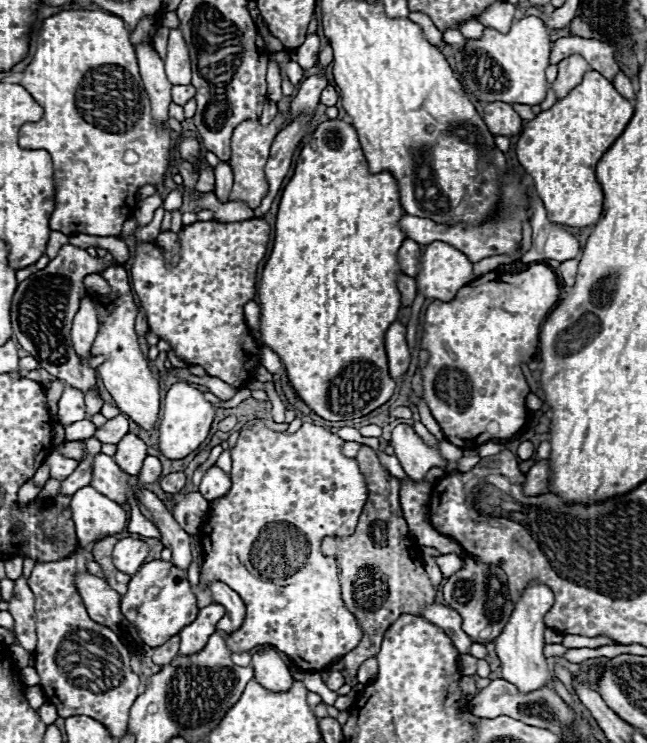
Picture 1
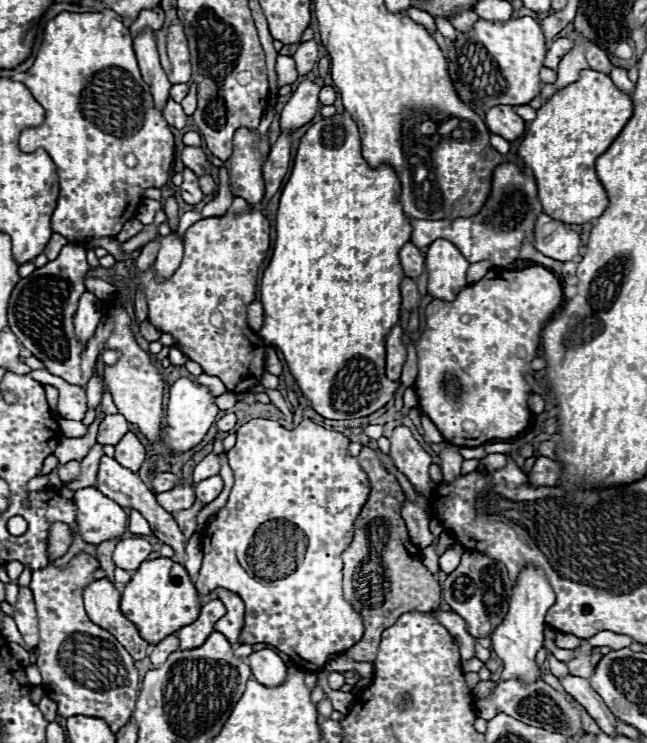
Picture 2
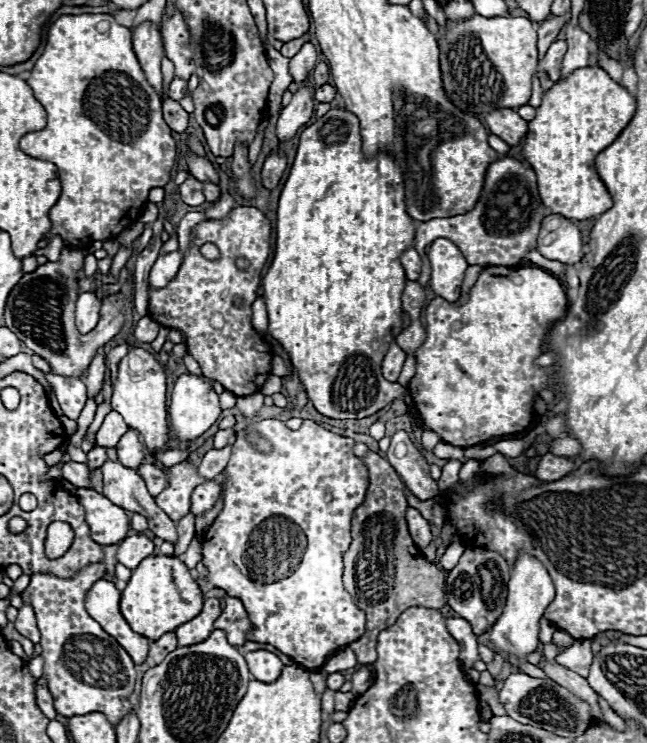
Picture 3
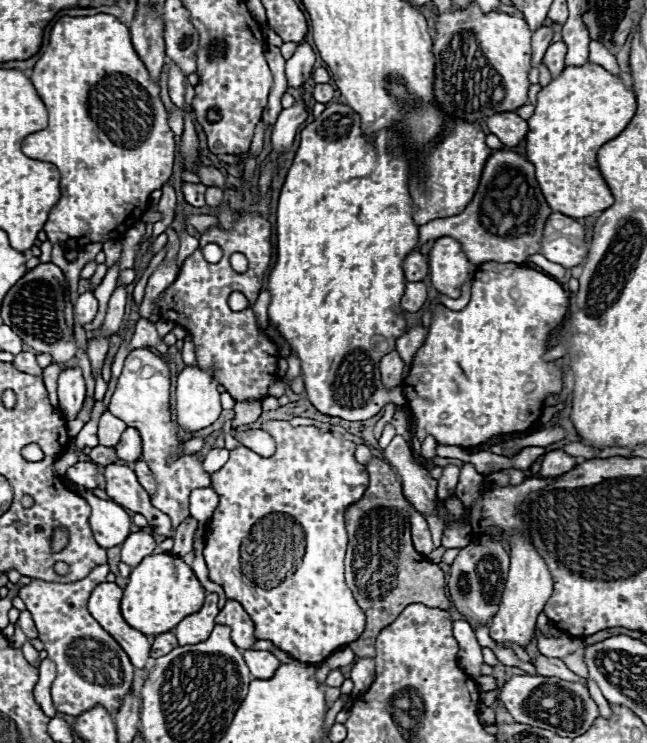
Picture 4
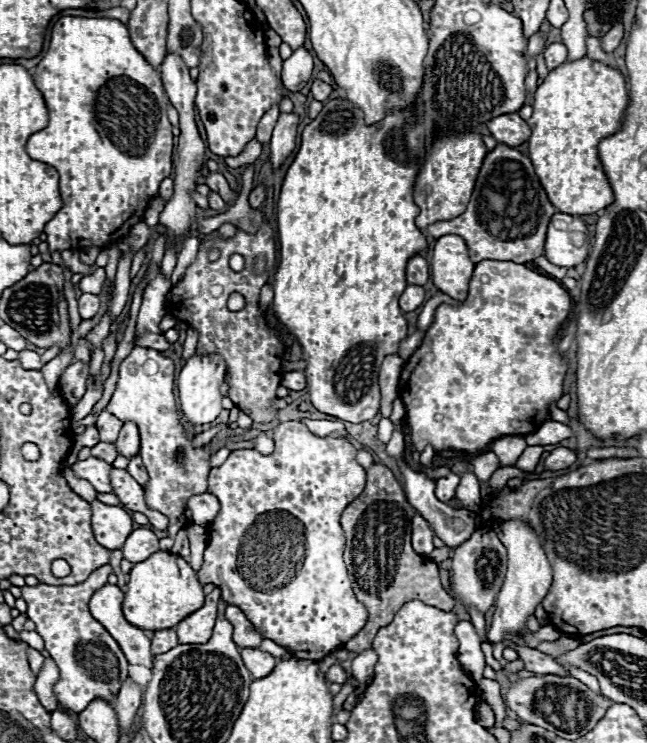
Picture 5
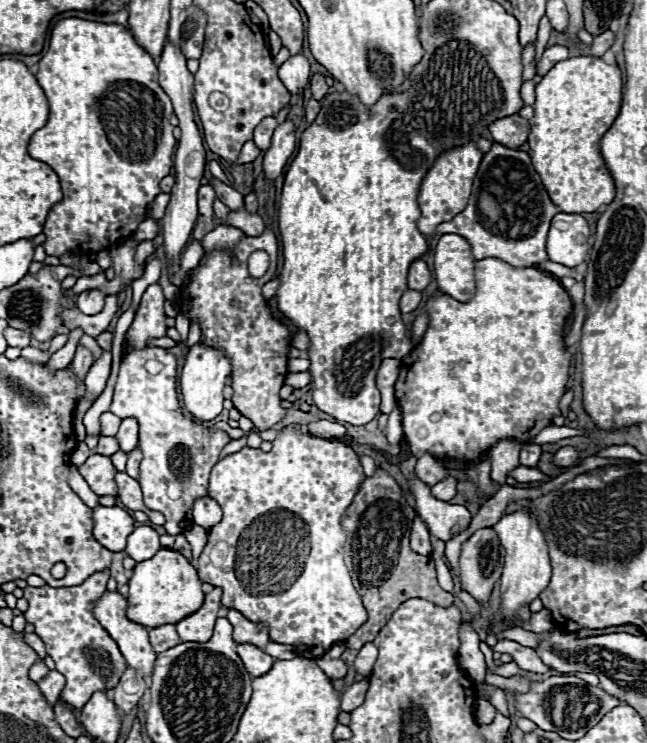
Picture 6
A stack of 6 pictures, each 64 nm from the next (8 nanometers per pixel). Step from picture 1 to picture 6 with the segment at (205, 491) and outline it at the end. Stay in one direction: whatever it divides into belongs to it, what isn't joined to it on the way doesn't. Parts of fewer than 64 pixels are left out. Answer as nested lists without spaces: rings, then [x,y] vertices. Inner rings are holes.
[[[198,498],[194,502],[194,524],[210,530],[210,526],[216,526],[222,520],[222,510],[218,506],[218,502],[214,502],[212,498]]]

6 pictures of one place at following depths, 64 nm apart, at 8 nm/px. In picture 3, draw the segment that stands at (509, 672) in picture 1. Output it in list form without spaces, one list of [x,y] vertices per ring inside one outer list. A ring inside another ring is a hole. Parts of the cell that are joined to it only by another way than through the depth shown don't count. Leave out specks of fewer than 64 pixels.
[[[520,552],[512,572],[510,572],[510,582],[508,582],[508,596],[506,596],[506,606],[500,614],[500,618],[494,622],[492,630],[488,630],[490,640],[504,652],[512,652],[516,654],[520,660],[526,658],[526,654],[534,652],[536,646],[540,644],[538,640],[538,632],[540,632],[540,618],[546,610],[546,606],[554,600],[554,584],[552,578],[548,576],[546,568],[542,566],[542,562],[538,562],[538,558]]]

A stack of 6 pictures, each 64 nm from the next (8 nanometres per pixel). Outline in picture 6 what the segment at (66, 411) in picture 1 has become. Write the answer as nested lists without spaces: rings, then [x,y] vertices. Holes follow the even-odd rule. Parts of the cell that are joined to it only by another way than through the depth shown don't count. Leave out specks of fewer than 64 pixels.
[[[78,346],[78,348],[76,348],[76,356],[74,356],[74,360],[72,360],[72,370],[82,378],[82,376],[86,376],[86,372],[90,370],[92,362],[94,362],[92,352],[90,352],[88,348],[84,348],[84,346]]]

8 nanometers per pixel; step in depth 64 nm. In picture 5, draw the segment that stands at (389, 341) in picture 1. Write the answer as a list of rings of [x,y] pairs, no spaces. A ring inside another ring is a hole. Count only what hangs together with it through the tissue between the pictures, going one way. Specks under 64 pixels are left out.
[[[390,354],[390,356],[384,358],[382,368],[378,372],[378,384],[380,384],[380,390],[382,390],[380,412],[386,418],[392,412],[392,402],[398,398],[398,388],[396,386],[398,386],[402,366],[404,366],[404,360],[400,356],[396,356],[396,354]]]

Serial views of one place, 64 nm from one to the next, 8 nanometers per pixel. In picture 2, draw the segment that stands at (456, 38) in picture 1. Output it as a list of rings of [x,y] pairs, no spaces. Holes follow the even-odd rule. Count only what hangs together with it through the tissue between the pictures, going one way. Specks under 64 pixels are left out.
[[[436,16],[436,26],[438,26],[438,30],[442,32],[444,38],[448,38],[448,40],[454,40],[454,38],[456,38],[456,28],[454,28],[446,18]]]

